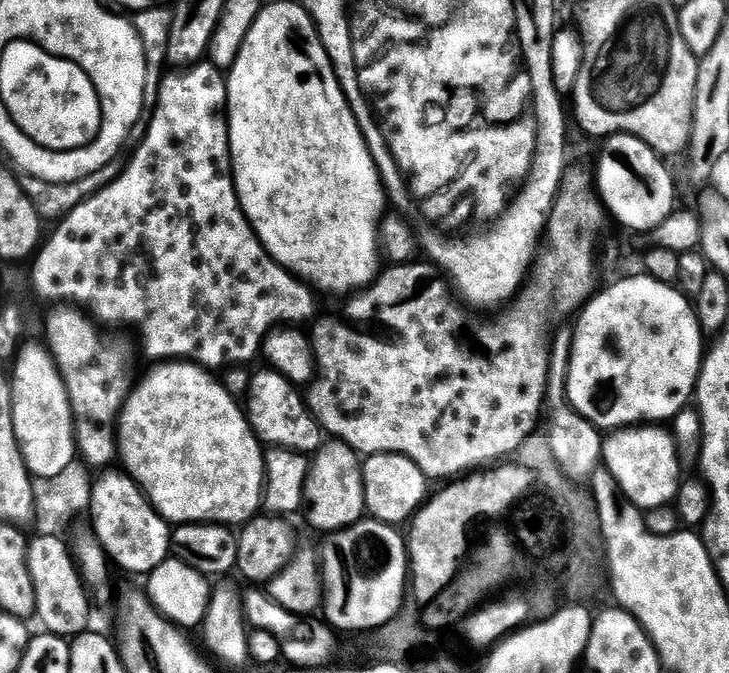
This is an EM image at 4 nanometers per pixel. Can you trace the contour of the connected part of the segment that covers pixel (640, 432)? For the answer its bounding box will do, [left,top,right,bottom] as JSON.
[602,426,682,510]

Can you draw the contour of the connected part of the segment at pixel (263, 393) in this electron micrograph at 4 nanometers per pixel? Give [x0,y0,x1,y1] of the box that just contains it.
[246,371,326,454]

